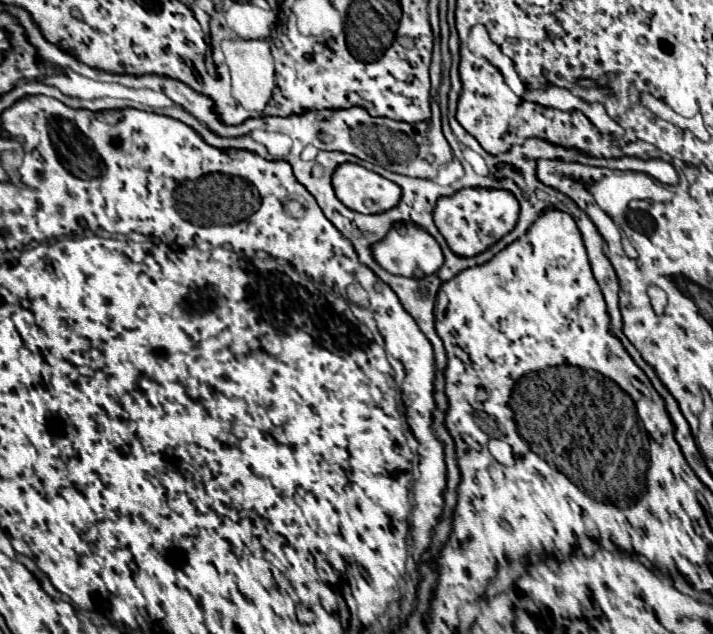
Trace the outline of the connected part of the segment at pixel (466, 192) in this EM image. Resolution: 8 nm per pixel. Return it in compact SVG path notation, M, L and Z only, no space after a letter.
M462 188L452 196L444 196L434 206L434 222L458 256L476 256L484 248L492 246L504 234L508 234L518 220L520 206L508 190L490 190L490 188Z

